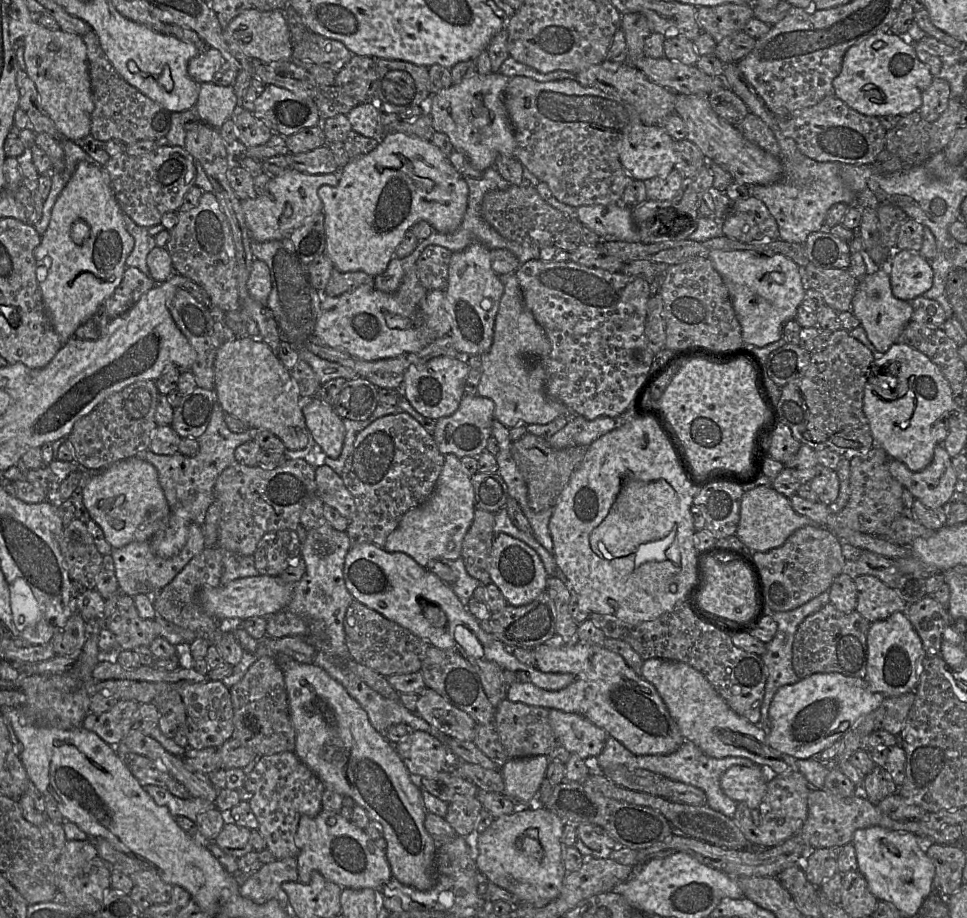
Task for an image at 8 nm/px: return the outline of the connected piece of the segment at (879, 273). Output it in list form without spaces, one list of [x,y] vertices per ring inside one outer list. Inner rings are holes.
[[[888,265],[873,267],[858,282],[857,290],[852,300],[851,311],[859,319],[868,339],[880,353],[885,353],[902,333],[906,325],[912,320],[913,307],[910,301],[896,298],[891,289]]]

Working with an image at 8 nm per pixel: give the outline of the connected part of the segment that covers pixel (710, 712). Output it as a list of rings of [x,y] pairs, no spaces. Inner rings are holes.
[[[651,658],[643,662],[641,677],[656,688],[685,741],[694,743],[707,756],[712,758],[744,757],[759,766],[768,766],[771,772],[777,774],[797,770],[796,758],[782,754],[768,745],[767,729],[761,725],[752,724],[733,711],[707,678],[692,666],[679,661]]]

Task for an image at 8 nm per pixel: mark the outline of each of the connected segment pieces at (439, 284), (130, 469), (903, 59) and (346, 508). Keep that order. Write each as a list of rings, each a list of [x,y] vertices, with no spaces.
[[[428,245],[422,251],[416,268],[419,280],[427,290],[445,290],[452,254],[452,251],[440,245]]]
[[[138,457],[119,461],[96,474],[82,488],[82,497],[88,518],[101,527],[115,550],[136,541],[136,532],[149,516],[159,516],[162,523],[171,511],[157,469]]]
[[[879,32],[846,51],[841,71],[833,80],[832,93],[866,116],[904,116],[919,110],[922,92],[929,88],[933,79],[911,43],[892,32]]]
[[[320,465],[315,468],[316,494],[324,504],[335,508],[347,519],[357,514],[353,496],[346,488],[342,478],[331,467]]]

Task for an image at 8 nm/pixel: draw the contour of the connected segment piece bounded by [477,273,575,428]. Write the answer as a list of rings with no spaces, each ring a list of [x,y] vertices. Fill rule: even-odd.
[[[503,274],[500,278],[504,293],[495,318],[492,345],[486,353],[480,355],[482,376],[477,395],[494,403],[494,418],[507,428],[528,424],[544,425],[559,417],[575,415],[545,391],[543,369],[535,363],[538,358],[549,355],[551,343],[525,306],[516,274]]]

